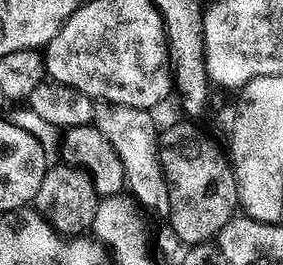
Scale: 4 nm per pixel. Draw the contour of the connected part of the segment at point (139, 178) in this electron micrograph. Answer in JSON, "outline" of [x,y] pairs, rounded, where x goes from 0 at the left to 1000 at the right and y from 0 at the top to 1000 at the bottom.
{"outline":[[[346,385],[332,408],[325,472],[375,517],[382,543],[396,543],[396,558],[410,558],[410,589],[424,589],[424,619],[438,619],[442,713],[456,721],[484,774],[505,796],[587,800],[601,785],[601,698],[587,691],[558,600],[565,475],[544,464],[544,438],[527,415],[466,408],[438,392]]]}

